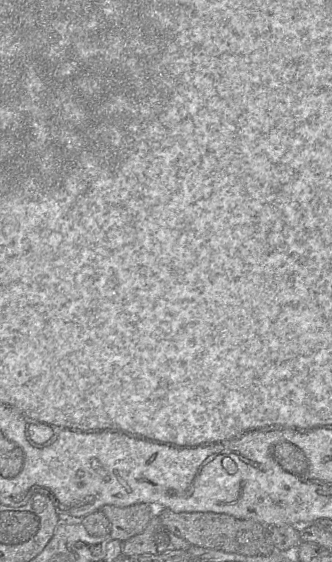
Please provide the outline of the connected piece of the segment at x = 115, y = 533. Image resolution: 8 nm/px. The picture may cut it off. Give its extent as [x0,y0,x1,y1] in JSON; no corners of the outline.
[101,504,156,542]

